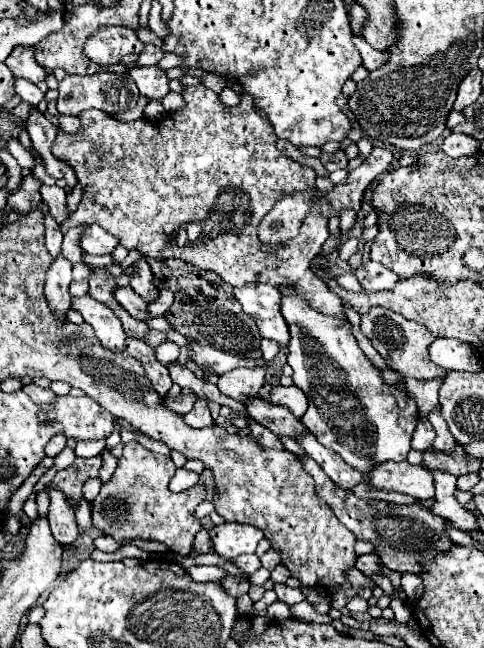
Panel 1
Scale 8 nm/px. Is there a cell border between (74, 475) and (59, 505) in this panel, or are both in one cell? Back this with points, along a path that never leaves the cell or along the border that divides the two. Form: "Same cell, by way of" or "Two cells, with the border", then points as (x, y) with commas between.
Two cells, with the border (47, 488), (58, 488), (63, 490), (63, 492), (68, 496), (68, 499), (72, 502), (73, 506)

